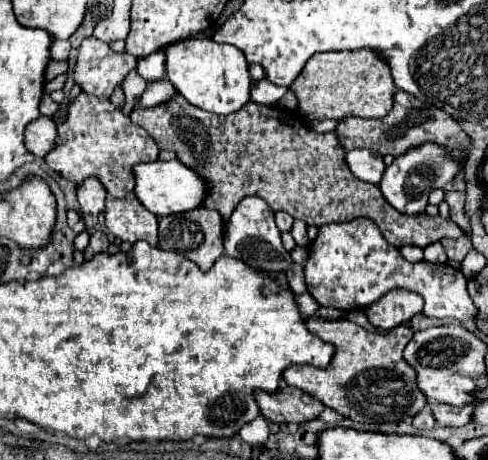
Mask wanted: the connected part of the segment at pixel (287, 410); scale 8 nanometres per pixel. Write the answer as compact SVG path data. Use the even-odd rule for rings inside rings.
M281 386L277 392L255 392L255 402L259 406L261 416L275 424L287 424L287 422L309 422L317 418L323 412L323 404L309 396L307 392L301 392L293 386Z

